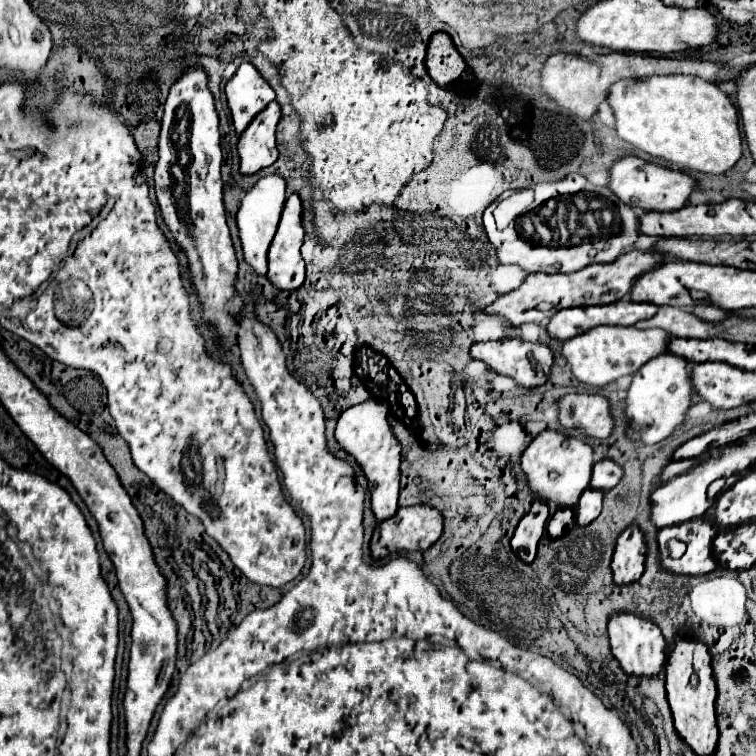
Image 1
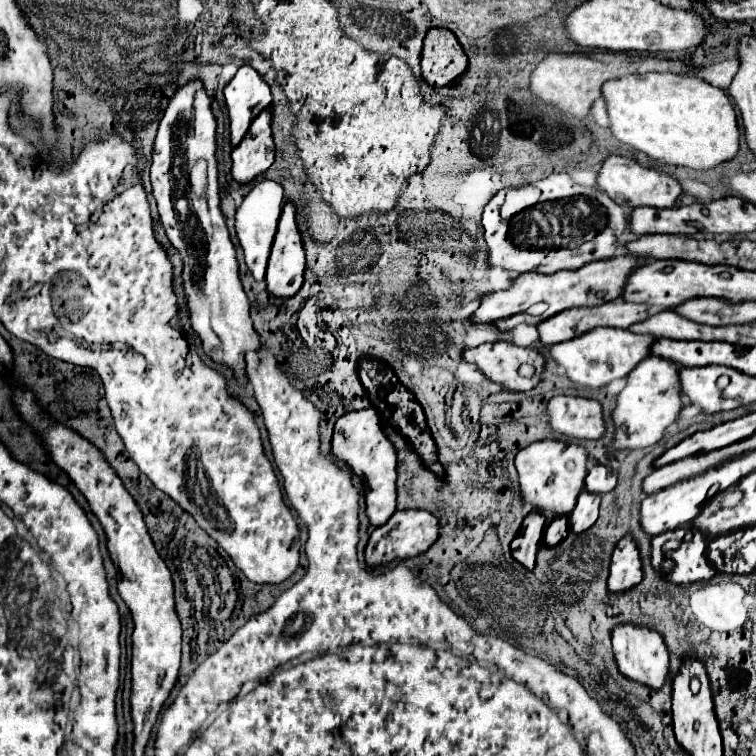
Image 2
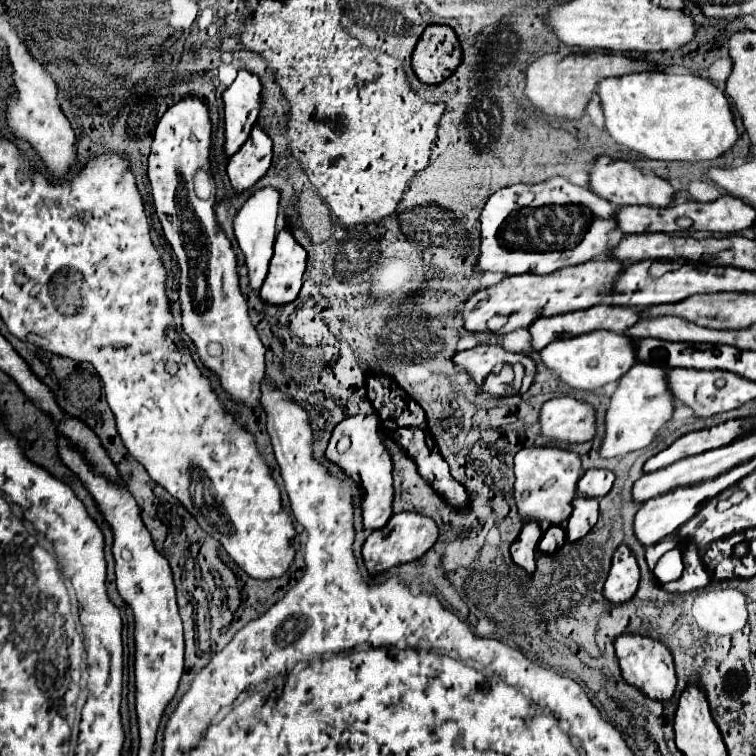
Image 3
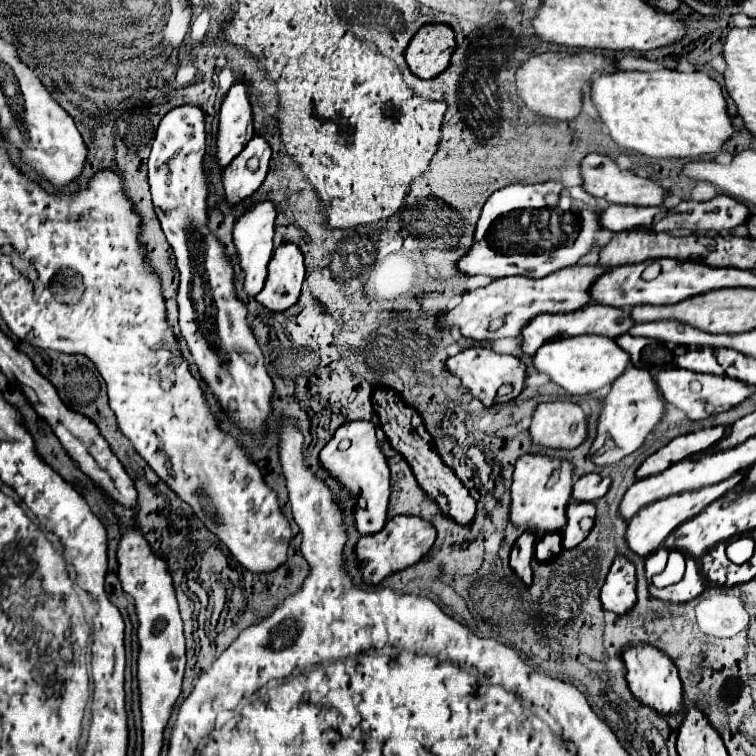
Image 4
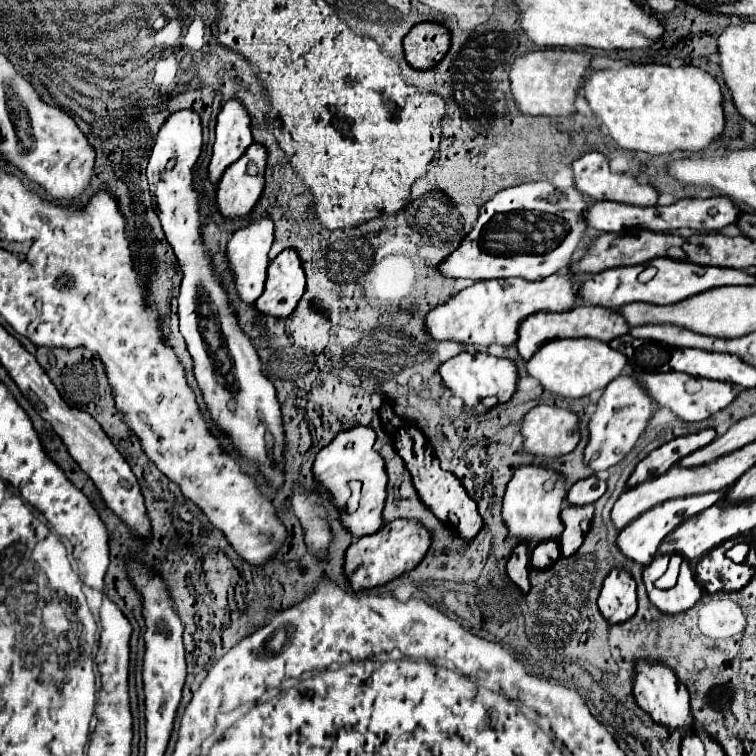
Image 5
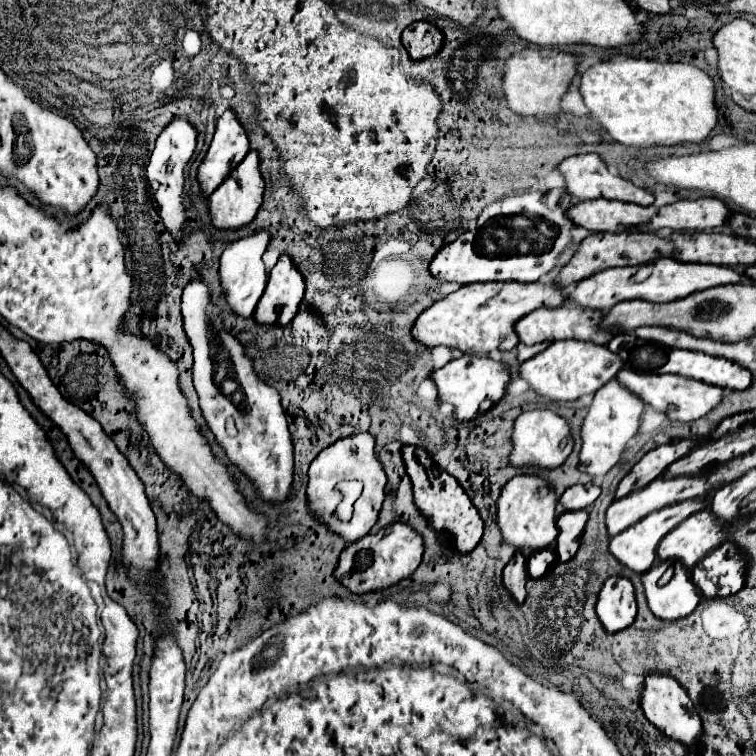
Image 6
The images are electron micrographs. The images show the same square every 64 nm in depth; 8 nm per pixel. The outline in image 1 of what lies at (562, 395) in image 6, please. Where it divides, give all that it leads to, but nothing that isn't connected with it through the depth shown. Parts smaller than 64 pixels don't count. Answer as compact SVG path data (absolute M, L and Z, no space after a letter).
M600 326L600 328L592 328L588 332L572 338L572 340L566 340L562 344L562 356L566 358L566 364L570 366L576 380L590 384L590 386L606 386L622 376L634 374L652 356L664 354L668 338L670 336L658 328L636 330L634 326L628 326L628 328Z

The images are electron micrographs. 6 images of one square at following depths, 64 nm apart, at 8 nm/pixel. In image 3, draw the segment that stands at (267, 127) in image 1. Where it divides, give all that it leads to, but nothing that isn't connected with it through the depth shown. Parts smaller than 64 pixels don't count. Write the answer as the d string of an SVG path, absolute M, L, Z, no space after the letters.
M252 128L246 144L228 160L226 174L234 192L252 188L270 168L272 162L272 140L258 128Z

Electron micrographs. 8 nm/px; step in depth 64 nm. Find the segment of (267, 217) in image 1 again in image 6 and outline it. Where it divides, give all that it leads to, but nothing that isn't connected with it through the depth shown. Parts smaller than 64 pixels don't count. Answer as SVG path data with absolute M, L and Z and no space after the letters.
M258 232L252 234L248 238L236 240L232 242L220 258L220 284L224 290L224 298L226 304L232 308L232 312L240 318L252 318L256 304L266 288L266 270L264 270L264 262L262 262L262 254L268 246L268 232Z

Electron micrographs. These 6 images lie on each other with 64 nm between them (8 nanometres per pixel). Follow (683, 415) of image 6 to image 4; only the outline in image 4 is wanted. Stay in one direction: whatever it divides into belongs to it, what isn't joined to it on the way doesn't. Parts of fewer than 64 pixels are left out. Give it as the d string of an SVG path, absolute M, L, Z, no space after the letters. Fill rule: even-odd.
M674 368L674 370L662 370L658 374L654 374L654 382L658 386L658 392L660 396L664 398L666 404L672 404L680 410L686 412L686 416L690 420L702 420L702 418L708 418L710 414L718 414L718 412L724 412L724 410L730 410L732 406L740 404L744 398L748 398L754 388L740 382L740 380L734 380L734 378L728 378L728 376L712 376L712 374L696 374L696 372L690 372L690 370L682 370L682 368ZM692 382L700 382L702 388L698 392L694 392L690 388Z

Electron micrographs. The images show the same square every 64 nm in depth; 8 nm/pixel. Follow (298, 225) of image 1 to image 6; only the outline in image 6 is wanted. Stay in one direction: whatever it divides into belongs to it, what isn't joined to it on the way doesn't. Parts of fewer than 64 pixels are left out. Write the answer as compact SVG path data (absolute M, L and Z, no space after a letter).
M280 256L280 260L276 262L276 266L270 272L266 290L256 306L254 312L254 320L258 324L270 324L270 326L288 326L294 316L298 314L298 304L302 302L304 296L304 280L300 276L300 272L296 270L296 266L292 264L292 260L288 256Z

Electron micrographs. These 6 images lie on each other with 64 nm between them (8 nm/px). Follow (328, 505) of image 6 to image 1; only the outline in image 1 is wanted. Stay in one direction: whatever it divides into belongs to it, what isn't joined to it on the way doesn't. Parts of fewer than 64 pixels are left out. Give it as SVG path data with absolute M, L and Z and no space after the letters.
M364 402L358 406L348 408L342 412L336 424L336 442L342 446L346 454L350 454L366 478L370 478L372 484L372 494L370 494L370 504L372 504L372 514L378 522L388 520L390 516L396 514L398 510L398 478L400 478L400 444L394 438L390 424L386 420L388 408L384 402Z

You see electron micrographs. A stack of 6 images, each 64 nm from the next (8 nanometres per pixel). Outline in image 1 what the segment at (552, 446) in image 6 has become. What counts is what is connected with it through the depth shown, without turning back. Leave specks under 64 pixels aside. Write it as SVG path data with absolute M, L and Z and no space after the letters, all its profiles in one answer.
M568 394L556 402L558 408L558 422L562 430L576 430L578 434L592 436L604 440L612 432L612 420L610 420L610 404L604 396L598 394Z

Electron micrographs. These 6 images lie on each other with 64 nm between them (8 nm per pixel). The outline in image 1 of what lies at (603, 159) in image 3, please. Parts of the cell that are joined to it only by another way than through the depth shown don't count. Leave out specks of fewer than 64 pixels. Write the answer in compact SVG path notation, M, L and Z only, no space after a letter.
M624 156L610 166L608 188L620 198L620 202L636 210L658 210L658 212L678 210L686 204L692 192L692 186L694 186L694 180L688 174L682 174L670 168L662 168L656 164L648 164L636 156Z

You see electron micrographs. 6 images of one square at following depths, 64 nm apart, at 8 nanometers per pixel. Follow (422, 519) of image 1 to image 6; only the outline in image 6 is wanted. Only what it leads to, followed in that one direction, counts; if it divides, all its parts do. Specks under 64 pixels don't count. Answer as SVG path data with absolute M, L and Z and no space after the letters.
M396 522L390 524L388 528L382 528L378 534L368 534L364 538L360 538L354 544L348 544L340 558L338 558L338 566L334 570L336 580L340 580L342 586L346 586L352 594L366 594L366 592L378 592L378 590L386 590L394 584L398 584L400 580L408 578L422 560L422 538L420 534L416 534L408 524Z

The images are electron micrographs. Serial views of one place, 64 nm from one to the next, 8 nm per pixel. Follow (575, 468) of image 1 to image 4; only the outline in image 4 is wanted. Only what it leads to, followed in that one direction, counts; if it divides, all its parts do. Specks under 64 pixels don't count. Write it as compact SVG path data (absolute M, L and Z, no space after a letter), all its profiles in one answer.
M524 454L516 462L510 486L510 522L516 528L532 532L540 540L548 532L560 532L566 524L566 506L572 494L572 466L550 456Z

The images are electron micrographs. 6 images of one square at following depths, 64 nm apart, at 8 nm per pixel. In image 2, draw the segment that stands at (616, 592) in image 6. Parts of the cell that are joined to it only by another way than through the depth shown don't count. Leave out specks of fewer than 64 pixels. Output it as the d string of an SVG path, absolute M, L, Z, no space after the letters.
M624 536L612 554L610 576L608 576L608 592L628 592L642 580L640 556L638 548L630 536Z

